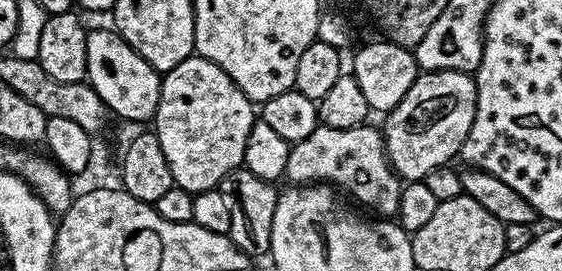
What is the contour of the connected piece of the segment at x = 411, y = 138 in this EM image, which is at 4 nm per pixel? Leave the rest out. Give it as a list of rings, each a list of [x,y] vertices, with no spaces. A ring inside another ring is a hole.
[[[460,71],[419,72],[417,81],[408,87],[408,95],[404,95],[404,99],[400,99],[400,103],[396,103],[396,107],[385,114],[386,125],[381,126],[390,165],[406,183],[421,181],[428,171],[436,171],[436,167],[441,165],[450,165],[453,157],[461,154],[464,139],[468,139],[468,131],[472,131],[472,119],[476,119],[476,83],[471,74]]]

